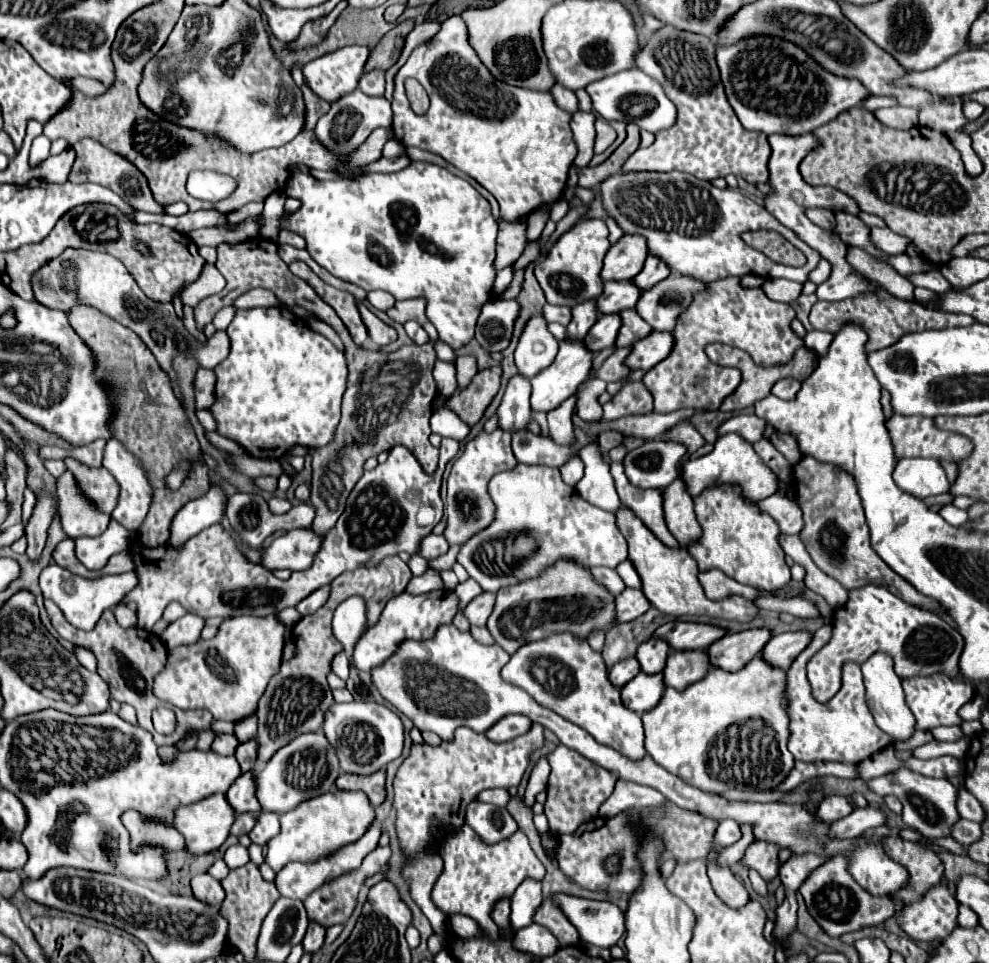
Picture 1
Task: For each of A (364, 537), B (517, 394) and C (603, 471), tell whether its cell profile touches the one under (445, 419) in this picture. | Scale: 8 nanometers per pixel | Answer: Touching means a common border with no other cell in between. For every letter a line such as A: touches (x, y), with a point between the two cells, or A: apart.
A: touches (451, 438)
B: apart
C: apart

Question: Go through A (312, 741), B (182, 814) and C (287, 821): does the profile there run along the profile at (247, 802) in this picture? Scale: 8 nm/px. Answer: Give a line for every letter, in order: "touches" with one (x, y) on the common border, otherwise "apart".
A: touches (254, 792)
B: touches (229, 804)
C: apart

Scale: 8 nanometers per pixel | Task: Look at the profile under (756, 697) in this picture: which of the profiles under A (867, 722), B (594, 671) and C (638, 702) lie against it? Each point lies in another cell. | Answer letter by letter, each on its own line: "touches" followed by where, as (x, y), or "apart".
A: touches (788, 717)
B: touches (644, 734)
C: touches (656, 704)

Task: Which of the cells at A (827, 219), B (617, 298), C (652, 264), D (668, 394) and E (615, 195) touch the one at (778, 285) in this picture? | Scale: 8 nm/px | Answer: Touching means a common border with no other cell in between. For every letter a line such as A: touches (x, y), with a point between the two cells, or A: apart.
A: apart
B: apart
C: apart
D: touches (771, 299)
E: touches (785, 278)

